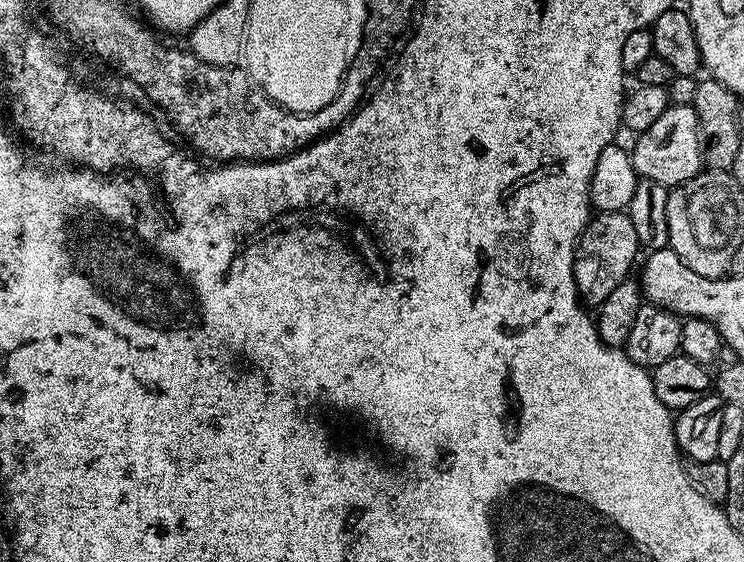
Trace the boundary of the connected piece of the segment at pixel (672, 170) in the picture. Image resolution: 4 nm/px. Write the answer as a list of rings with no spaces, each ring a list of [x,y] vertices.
[[[669,103],[668,109],[650,125],[650,130],[639,133],[635,140],[636,145],[631,145],[630,155],[641,180],[653,180],[671,190],[693,180],[705,167],[706,148],[703,143],[700,145],[700,123],[695,108],[690,104],[678,106]]]

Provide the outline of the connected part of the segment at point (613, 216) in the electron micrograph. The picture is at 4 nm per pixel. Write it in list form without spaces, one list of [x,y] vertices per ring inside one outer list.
[[[597,211],[576,241],[574,278],[581,301],[585,305],[592,306],[606,302],[606,298],[610,298],[610,294],[614,291],[614,286],[629,279],[631,272],[628,271],[631,270],[639,252],[642,252],[642,245],[638,242],[638,233],[634,231],[634,222],[630,222],[627,211]]]

